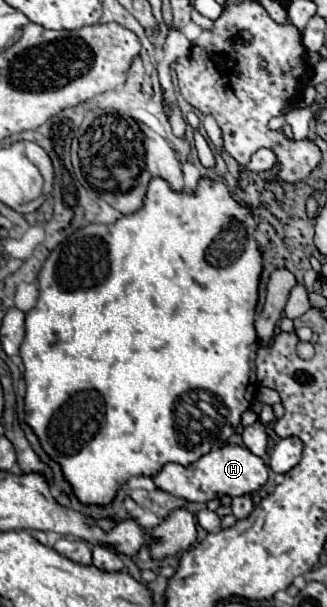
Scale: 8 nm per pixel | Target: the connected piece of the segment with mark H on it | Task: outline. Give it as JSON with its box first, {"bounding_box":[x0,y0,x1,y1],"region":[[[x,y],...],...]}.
{"bounding_box":[152,446,268,502],"region":[[[220,446],[216,450],[210,450],[206,456],[202,456],[188,468],[176,462],[168,462],[156,476],[152,476],[152,480],[160,490],[186,502],[208,502],[216,496],[222,498],[226,494],[228,496],[254,494],[268,480],[268,468],[264,460],[252,454],[246,446]]]}

